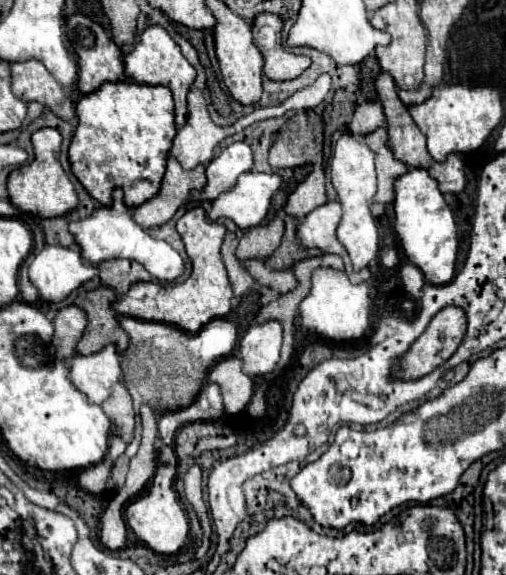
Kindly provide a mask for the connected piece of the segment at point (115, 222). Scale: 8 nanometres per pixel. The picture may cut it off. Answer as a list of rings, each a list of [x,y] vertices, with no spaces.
[[[114,190],[114,204],[110,208],[100,208],[92,216],[88,216],[80,222],[70,222],[70,232],[76,238],[78,246],[82,248],[82,256],[90,264],[100,264],[100,262],[112,260],[112,258],[136,260],[160,282],[174,282],[176,278],[180,278],[184,274],[182,256],[168,242],[152,238],[132,220],[130,208],[122,200],[122,190]]]

